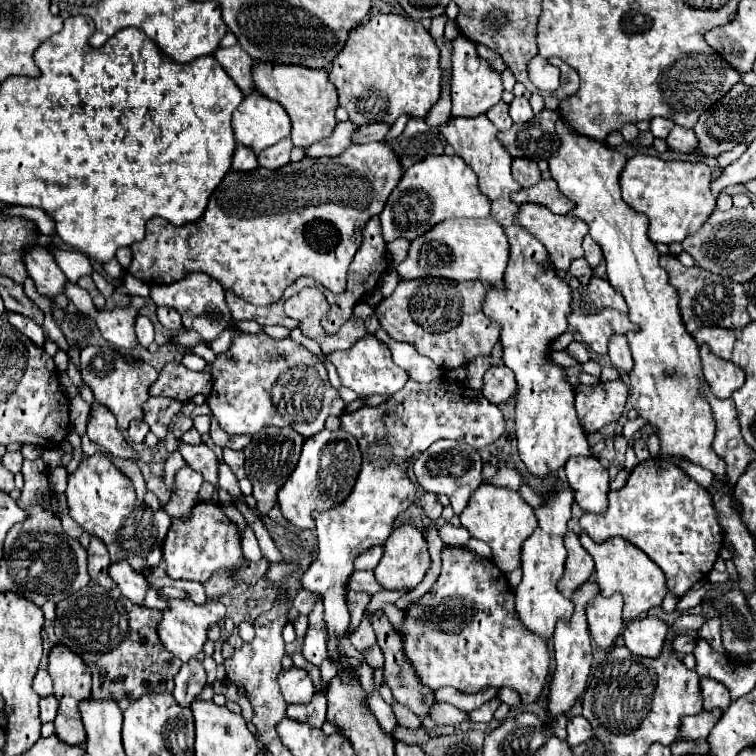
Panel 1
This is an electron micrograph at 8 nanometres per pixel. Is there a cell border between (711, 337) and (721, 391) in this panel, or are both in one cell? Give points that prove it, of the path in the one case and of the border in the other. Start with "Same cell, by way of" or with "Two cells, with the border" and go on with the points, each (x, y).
Two cells, with the border (700, 349), (702, 347), (707, 347), (714, 355), (719, 356), (719, 358), (722, 358), (726, 361), (731, 361)

